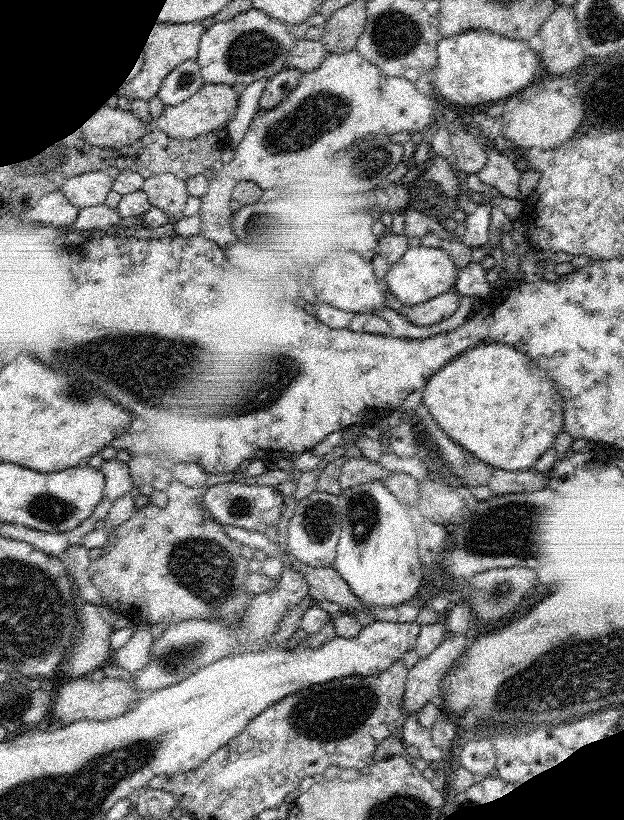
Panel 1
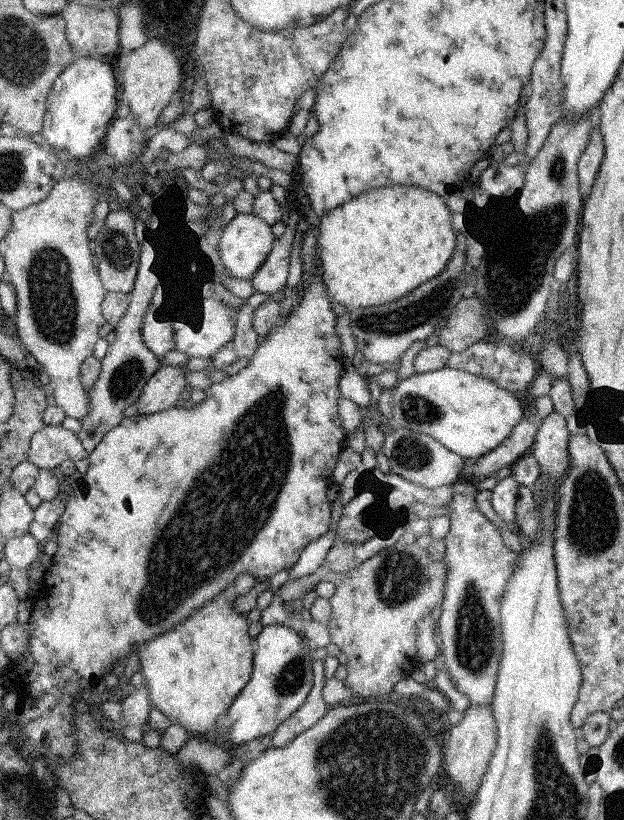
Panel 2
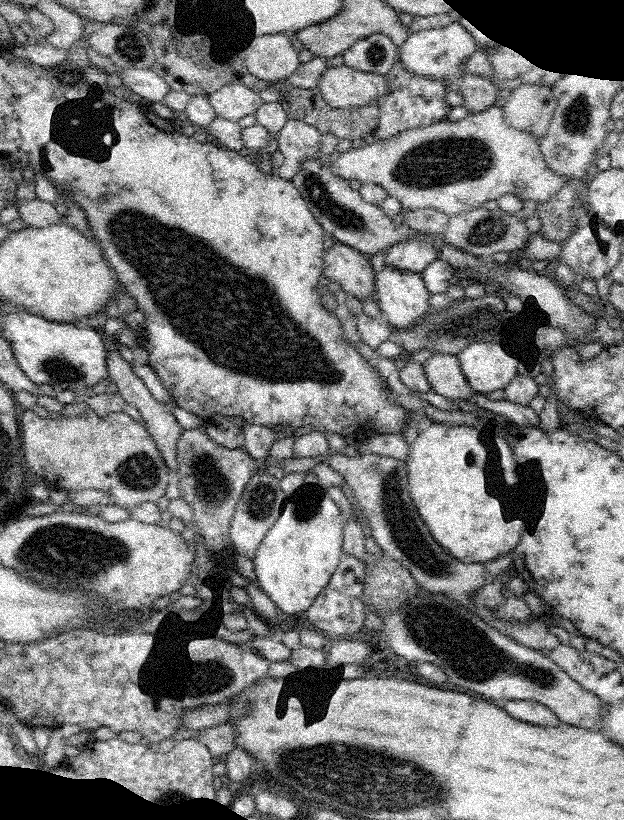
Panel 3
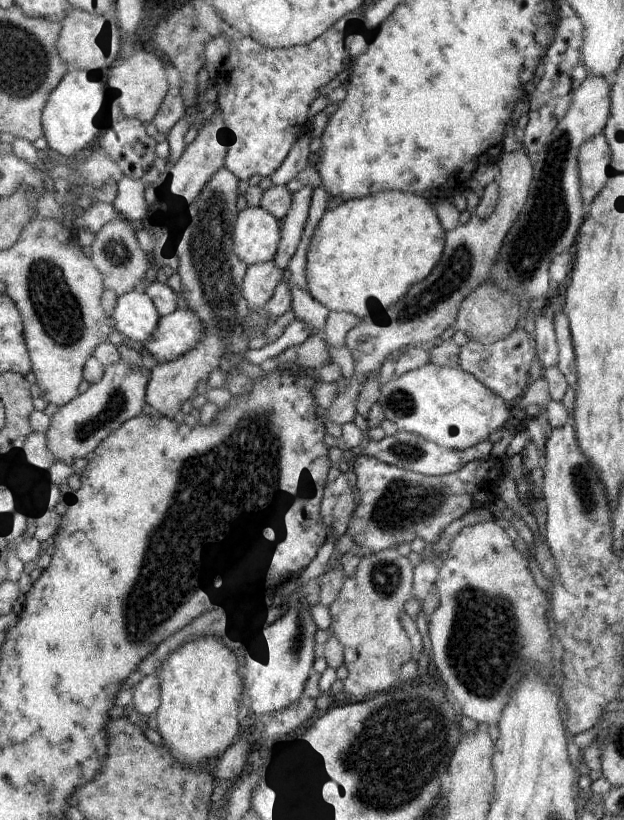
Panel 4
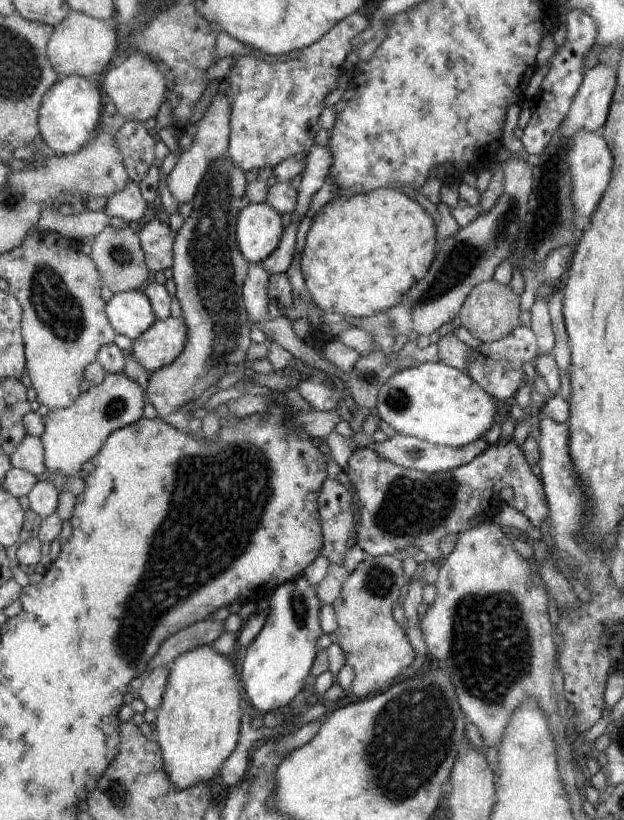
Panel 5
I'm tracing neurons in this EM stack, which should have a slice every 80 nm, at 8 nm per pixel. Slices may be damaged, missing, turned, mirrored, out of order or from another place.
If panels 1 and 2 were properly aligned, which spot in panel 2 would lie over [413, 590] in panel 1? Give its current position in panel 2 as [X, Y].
[518, 399]

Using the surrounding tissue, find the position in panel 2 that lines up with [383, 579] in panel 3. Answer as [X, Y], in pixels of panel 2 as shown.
[474, 324]

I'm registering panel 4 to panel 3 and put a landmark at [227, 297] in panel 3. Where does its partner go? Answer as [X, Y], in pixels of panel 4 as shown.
[207, 505]

